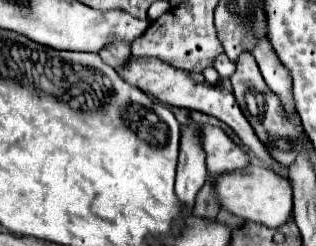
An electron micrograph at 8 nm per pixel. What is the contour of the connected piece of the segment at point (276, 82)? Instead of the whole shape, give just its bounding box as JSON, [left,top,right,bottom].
[252,40,294,110]

